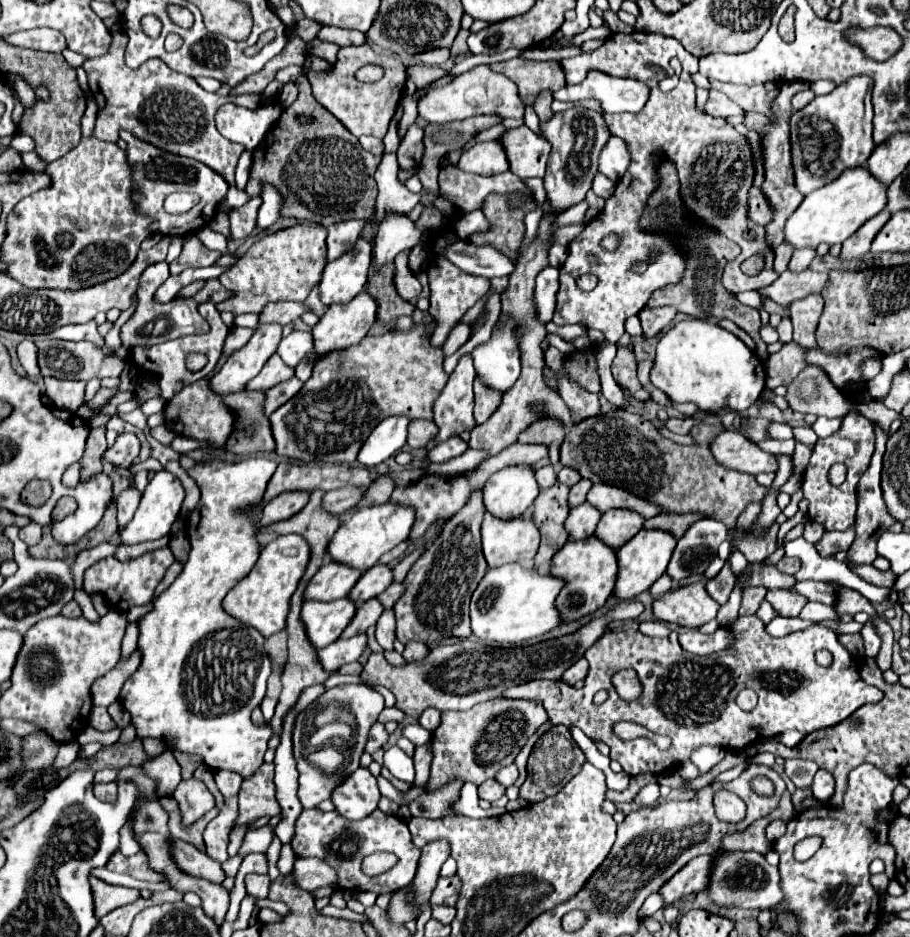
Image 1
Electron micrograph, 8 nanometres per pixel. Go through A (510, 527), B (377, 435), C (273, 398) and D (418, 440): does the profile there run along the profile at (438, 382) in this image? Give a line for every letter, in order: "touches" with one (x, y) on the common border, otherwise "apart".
A: apart
B: touches (376, 425)
C: touches (287, 400)
D: touches (423, 419)

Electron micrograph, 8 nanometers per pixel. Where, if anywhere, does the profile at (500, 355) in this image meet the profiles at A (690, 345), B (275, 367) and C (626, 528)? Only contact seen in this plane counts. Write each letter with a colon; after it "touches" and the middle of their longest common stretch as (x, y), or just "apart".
A: apart
B: apart
C: apart

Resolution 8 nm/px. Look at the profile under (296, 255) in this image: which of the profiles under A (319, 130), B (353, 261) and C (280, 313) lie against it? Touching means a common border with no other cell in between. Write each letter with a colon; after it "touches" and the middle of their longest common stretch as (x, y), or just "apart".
A: touches (313, 223)
B: touches (322, 273)
C: touches (281, 300)

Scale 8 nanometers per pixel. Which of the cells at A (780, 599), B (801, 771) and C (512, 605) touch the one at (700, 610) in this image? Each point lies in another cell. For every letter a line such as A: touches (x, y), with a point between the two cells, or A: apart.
A: apart
B: apart
C: apart

